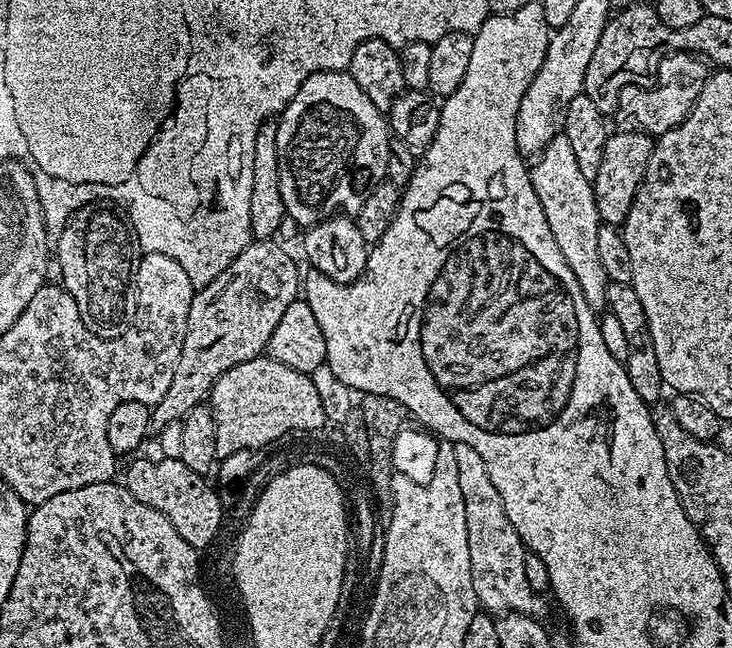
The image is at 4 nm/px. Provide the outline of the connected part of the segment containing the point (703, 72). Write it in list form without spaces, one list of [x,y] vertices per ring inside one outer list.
[[[688,58],[685,60],[688,61],[669,80],[662,81],[657,88],[641,87],[639,90],[633,91],[621,103],[614,113],[615,127],[619,131],[645,132],[647,136],[658,138],[662,134],[666,134],[670,129],[679,126],[692,113],[692,107],[696,105],[696,100],[700,97],[700,92],[709,78],[710,68],[700,58]]]

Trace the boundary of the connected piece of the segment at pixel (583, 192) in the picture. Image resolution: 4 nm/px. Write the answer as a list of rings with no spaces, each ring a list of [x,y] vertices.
[[[564,135],[554,137],[546,145],[531,165],[530,175],[534,194],[538,194],[538,202],[542,202],[546,222],[550,222],[550,234],[554,234],[558,250],[562,250],[566,266],[574,270],[574,278],[578,278],[582,298],[586,298],[593,310],[607,309],[610,281],[602,261],[598,258],[601,241],[598,238],[598,230],[602,221],[598,214],[592,181],[586,178],[586,174],[582,174],[578,161],[574,158],[574,149],[570,147],[570,142]]]

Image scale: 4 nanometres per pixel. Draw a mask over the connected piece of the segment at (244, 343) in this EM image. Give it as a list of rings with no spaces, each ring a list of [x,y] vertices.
[[[252,241],[214,280],[203,285],[193,293],[190,313],[187,319],[186,336],[182,342],[182,354],[178,358],[178,366],[174,370],[174,378],[170,382],[170,390],[162,394],[162,398],[150,412],[150,428],[159,434],[164,427],[175,420],[183,420],[188,411],[201,403],[211,393],[217,378],[226,374],[234,366],[242,362],[250,362],[255,356],[267,349],[270,335],[278,326],[282,314],[290,302],[300,294],[300,273],[293,258],[275,241]]]

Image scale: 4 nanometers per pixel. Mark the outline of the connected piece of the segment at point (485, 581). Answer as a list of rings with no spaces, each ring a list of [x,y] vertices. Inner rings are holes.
[[[456,444],[454,458],[458,462],[462,502],[466,502],[466,534],[470,542],[470,566],[477,601],[492,614],[504,614],[509,610],[516,614],[538,613],[541,597],[534,594],[526,582],[524,543],[518,538],[518,530],[514,530],[514,522],[506,518],[502,494],[498,494],[498,486],[494,486],[490,474],[486,474],[482,454],[478,454],[474,446]]]

